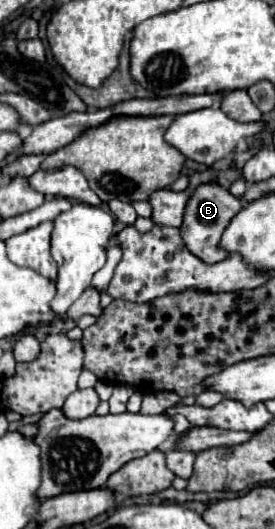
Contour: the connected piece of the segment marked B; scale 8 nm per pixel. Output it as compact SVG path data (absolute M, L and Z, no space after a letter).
M202 183L196 187L194 195L188 199L188 205L184 209L184 221L180 225L180 235L184 245L188 245L188 251L196 257L200 257L206 263L218 263L228 257L226 251L218 249L218 241L230 223L230 219L242 209L242 203L238 197L234 197L228 189L224 189L218 183Z

